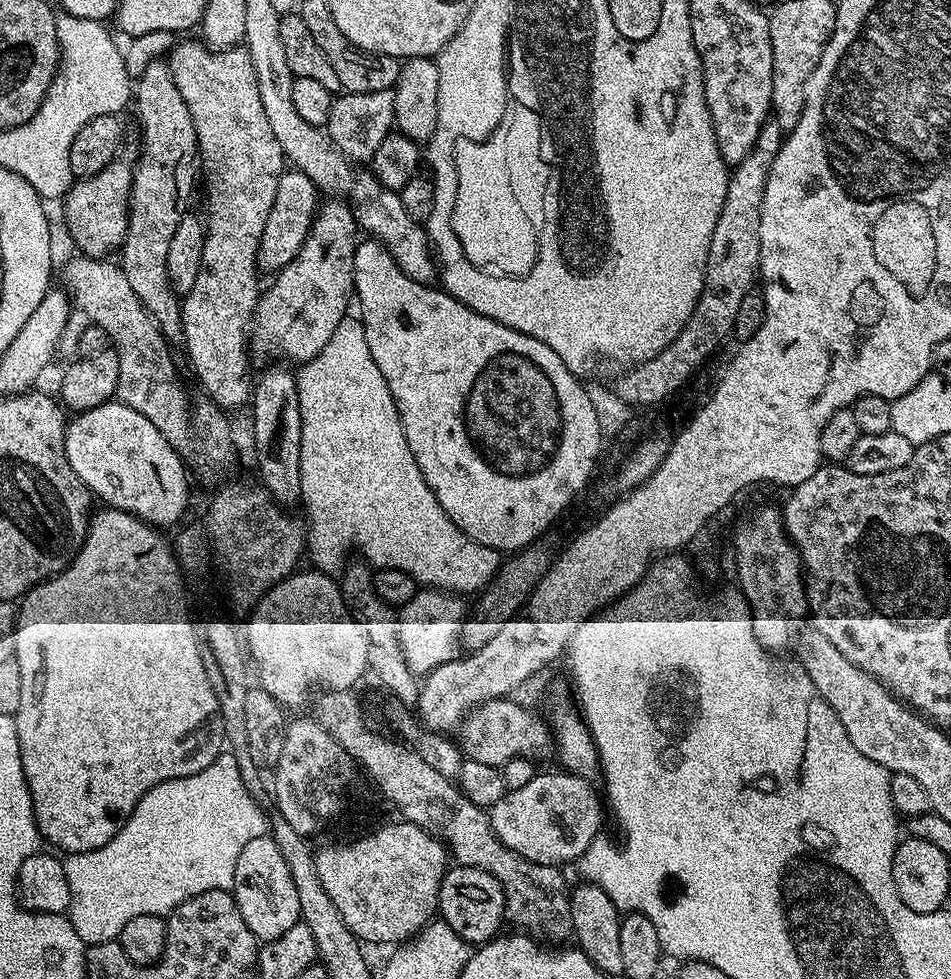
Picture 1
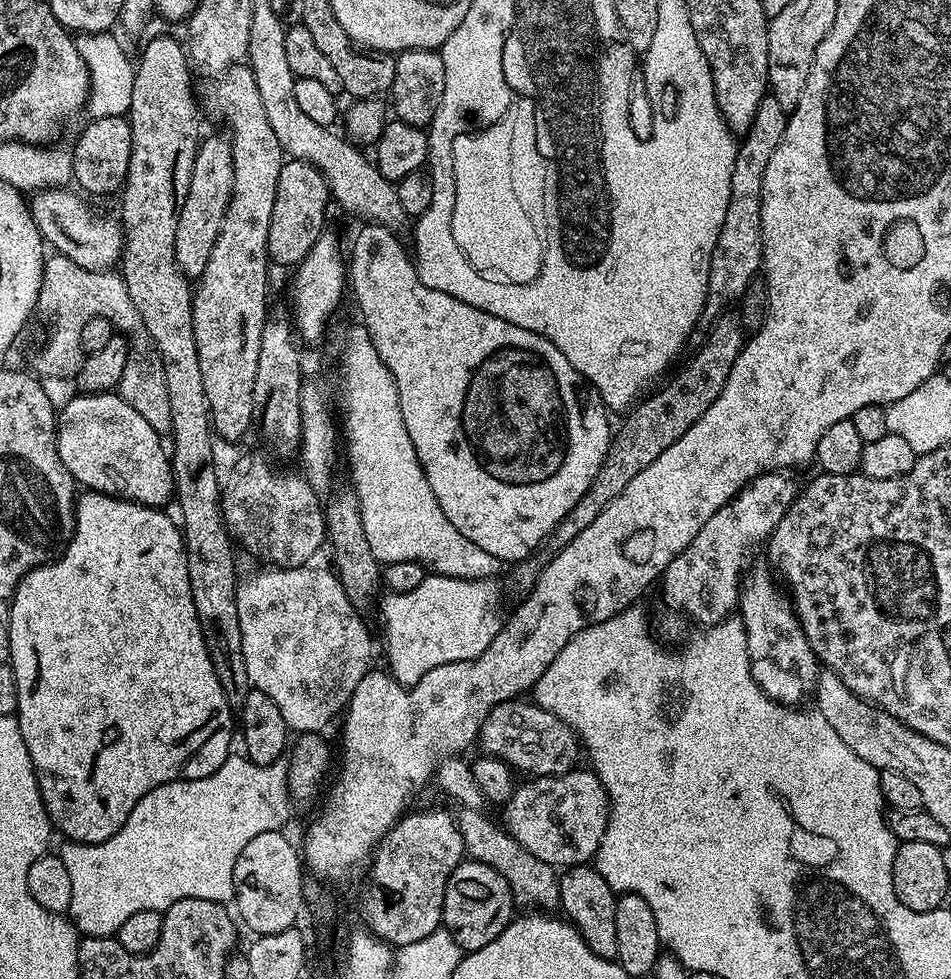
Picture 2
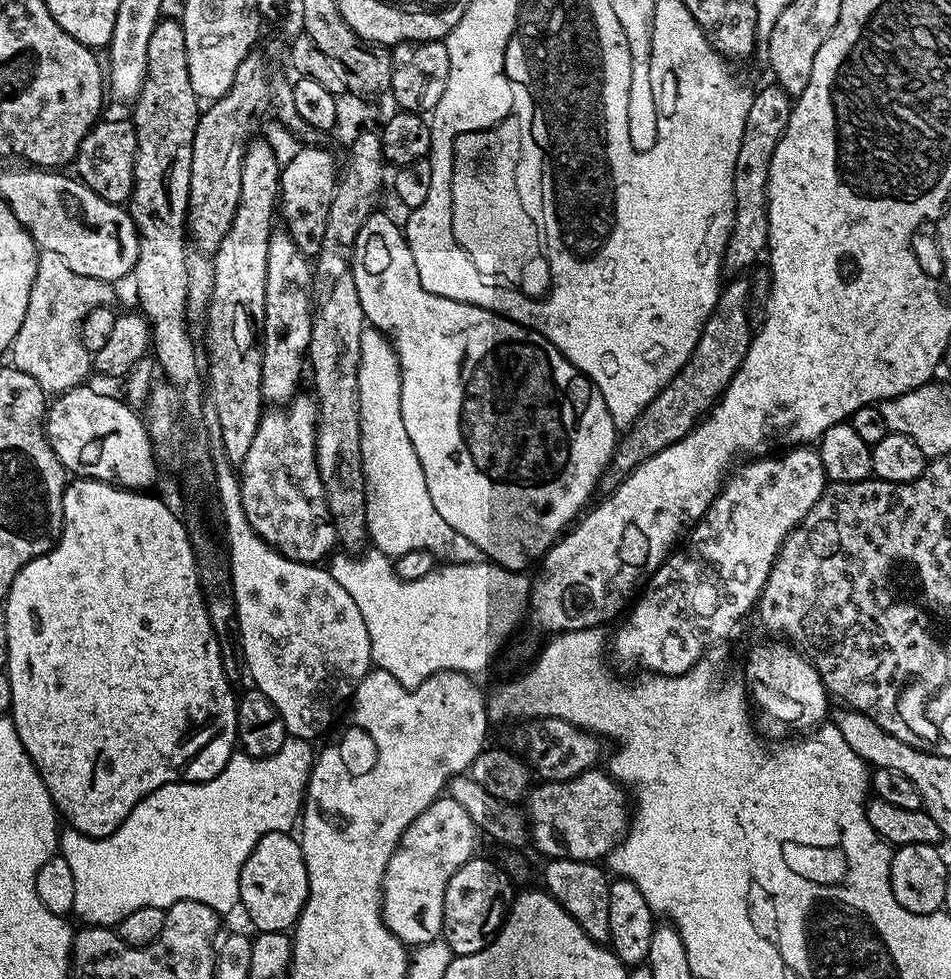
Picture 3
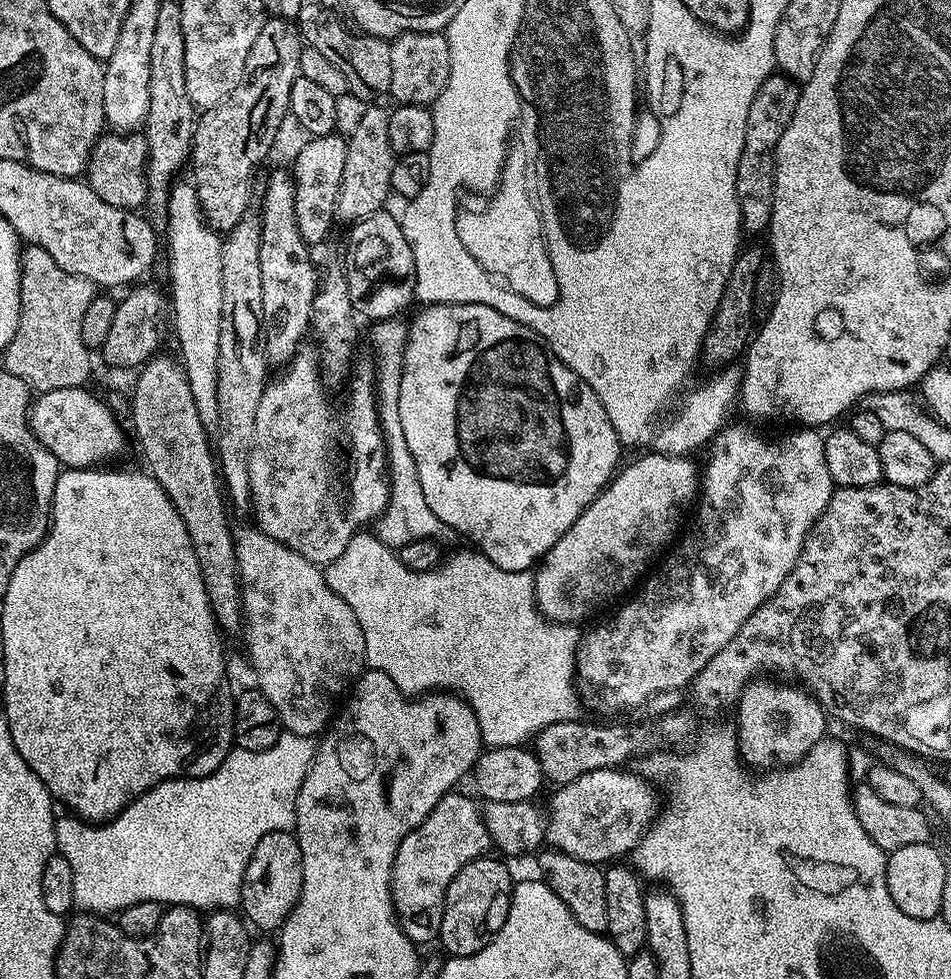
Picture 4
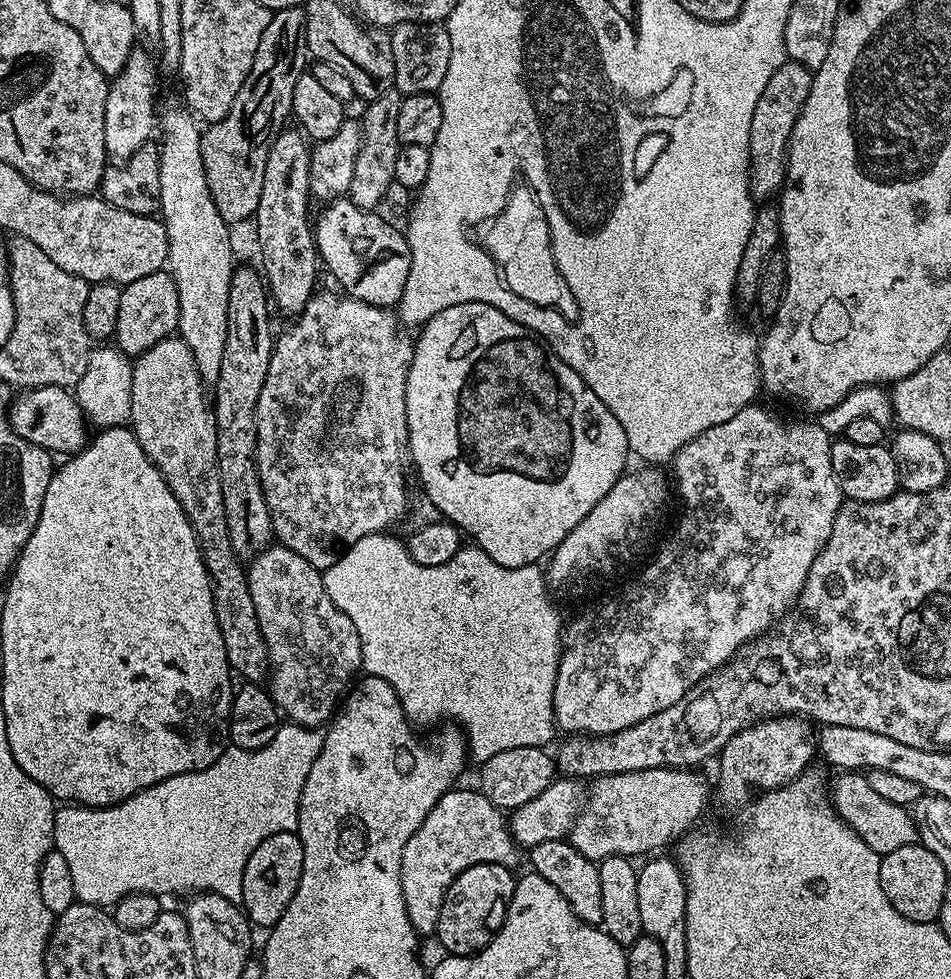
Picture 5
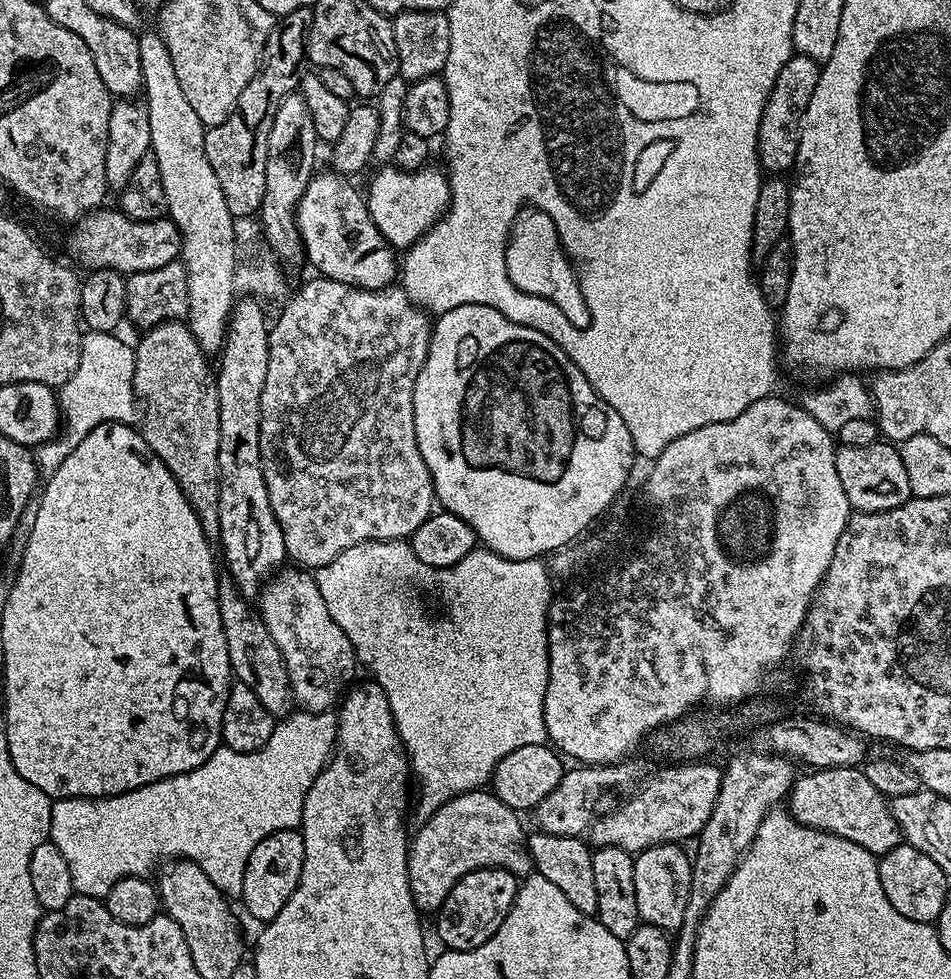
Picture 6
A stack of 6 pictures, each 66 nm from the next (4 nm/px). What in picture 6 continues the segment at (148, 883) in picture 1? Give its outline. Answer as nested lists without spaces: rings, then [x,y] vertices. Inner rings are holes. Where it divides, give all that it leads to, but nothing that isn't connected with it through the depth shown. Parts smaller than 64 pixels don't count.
[[[296,710],[277,723],[274,734],[270,734],[270,742],[257,752],[235,752],[221,746],[209,760],[202,762],[202,766],[126,794],[94,800],[55,801],[48,835],[50,843],[58,846],[62,858],[66,858],[70,866],[73,893],[103,898],[114,882],[127,876],[147,877],[155,873],[162,862],[183,858],[197,864],[225,896],[242,897],[242,878],[254,846],[270,834],[299,825],[306,794],[336,747],[336,722],[337,717],[331,711]]]

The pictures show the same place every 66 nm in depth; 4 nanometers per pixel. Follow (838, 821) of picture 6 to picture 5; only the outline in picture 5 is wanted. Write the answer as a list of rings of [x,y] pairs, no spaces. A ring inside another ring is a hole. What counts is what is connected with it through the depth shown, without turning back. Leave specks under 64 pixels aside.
[[[844,770],[839,773],[836,781],[830,784],[830,799],[836,813],[880,856],[891,854],[901,846],[910,846],[920,839],[916,823],[908,808],[898,806],[888,799],[880,797],[874,790],[870,790],[870,782],[867,775],[860,770]]]

